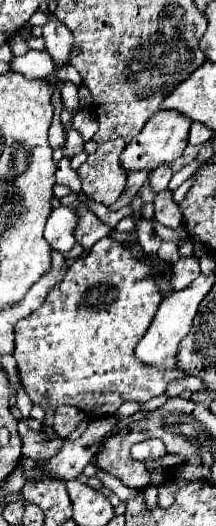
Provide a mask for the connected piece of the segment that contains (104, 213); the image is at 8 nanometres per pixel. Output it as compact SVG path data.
M81 191L78 195L78 199L85 203L98 218L100 218L105 224L110 226L110 228L115 228L117 223L126 216L132 216L133 211L130 208L130 206L125 206L124 208L118 210L118 211L111 211L108 207L98 204L97 202L94 202L93 200L88 200L86 196L84 196L84 193Z

